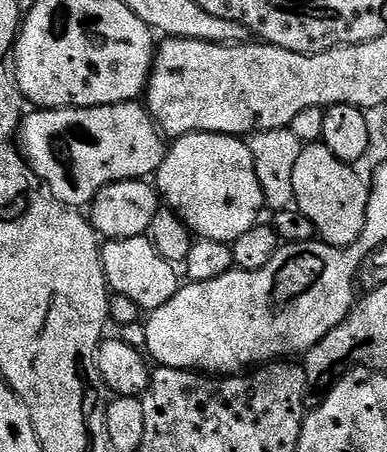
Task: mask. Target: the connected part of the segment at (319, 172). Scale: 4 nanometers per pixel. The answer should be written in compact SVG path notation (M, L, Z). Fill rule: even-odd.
M308 144L301 149L298 164L294 164L294 206L312 222L319 241L331 246L353 246L366 224L366 204L368 203L369 187L360 179L360 174L355 165L338 160L330 148L323 144Z

